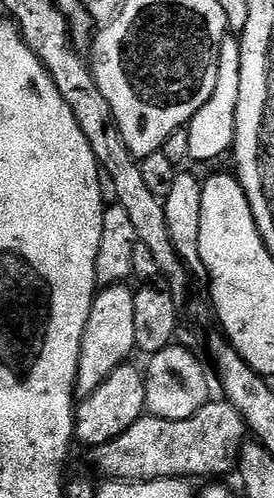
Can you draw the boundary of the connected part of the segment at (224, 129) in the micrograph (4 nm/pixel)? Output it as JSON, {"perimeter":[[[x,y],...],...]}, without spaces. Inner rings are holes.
{"perimeter":[[[227,33],[220,44],[219,68],[216,75],[215,89],[212,97],[207,99],[187,124],[190,146],[188,155],[195,163],[213,161],[232,150],[235,135],[235,111],[238,110],[239,86],[242,78],[242,55],[240,38]]]}

